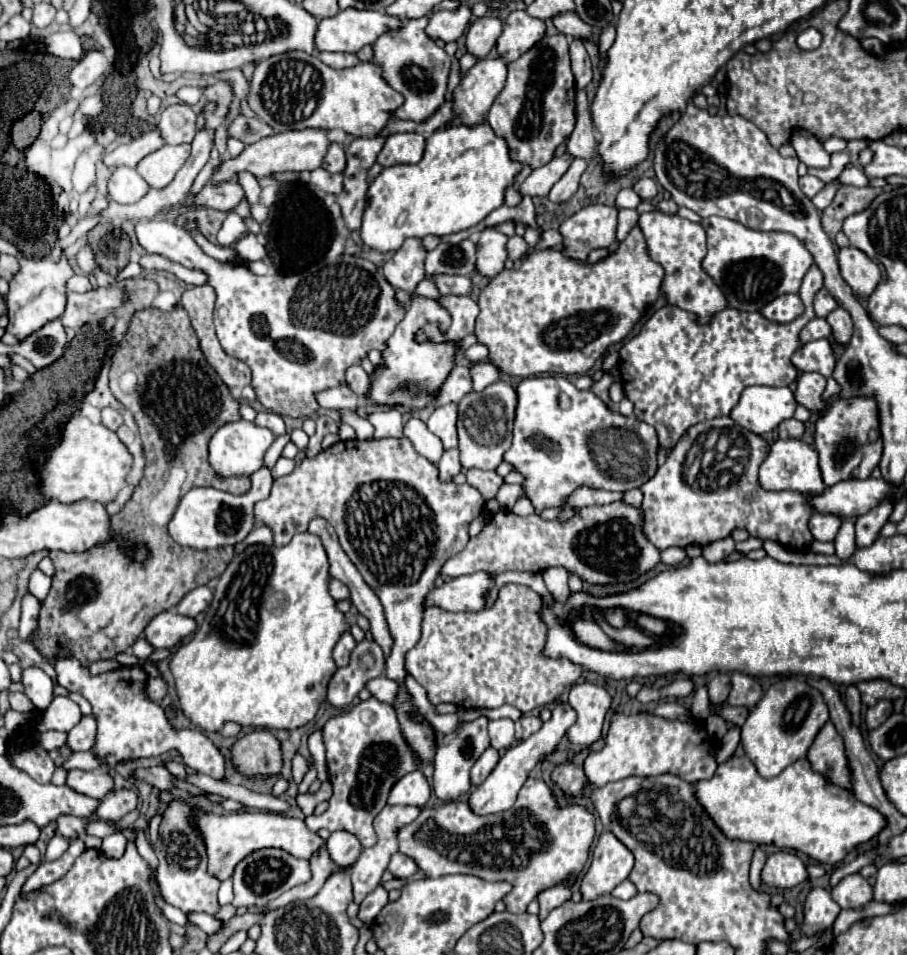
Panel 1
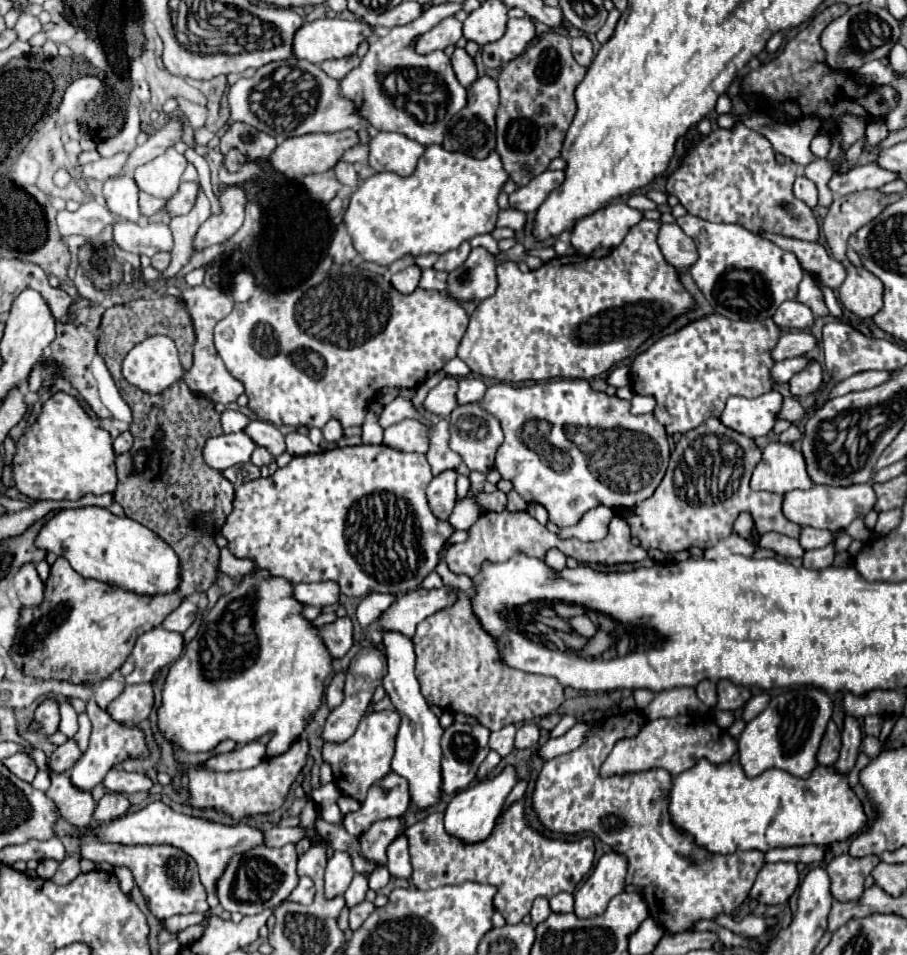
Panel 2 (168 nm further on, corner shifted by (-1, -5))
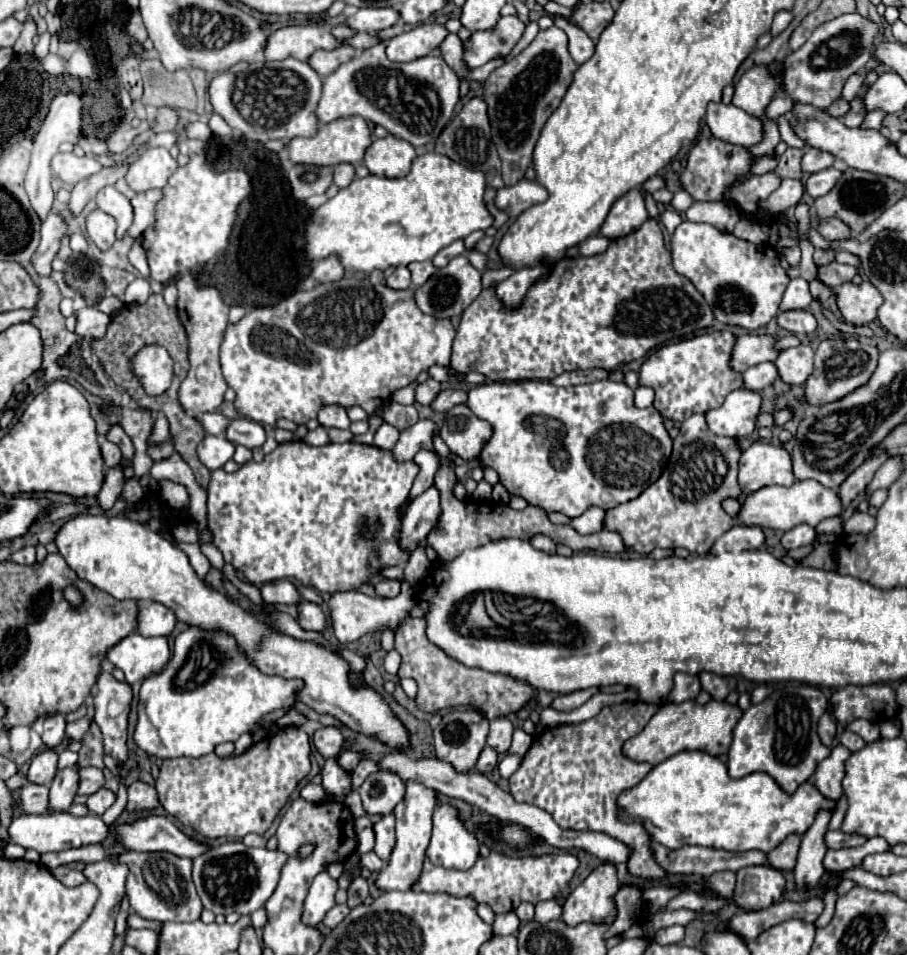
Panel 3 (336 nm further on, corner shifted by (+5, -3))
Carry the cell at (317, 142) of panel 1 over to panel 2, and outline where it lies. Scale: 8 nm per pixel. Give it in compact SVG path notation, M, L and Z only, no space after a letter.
M341 130L333 134L305 134L297 138L287 138L283 144L279 144L273 154L267 158L269 164L279 170L281 174L287 174L287 178L301 178L307 174L317 174L323 170L331 170L335 162L343 156L345 150L353 148L359 142L355 130Z

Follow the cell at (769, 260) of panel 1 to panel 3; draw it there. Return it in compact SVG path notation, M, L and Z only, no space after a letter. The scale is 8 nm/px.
M689 220L681 222L671 234L673 268L693 282L721 324L741 326L745 330L765 326L779 312L779 302L789 278L779 260L769 258L773 252L775 250L769 246L757 246L747 240L739 240L729 232L717 230L711 224Z

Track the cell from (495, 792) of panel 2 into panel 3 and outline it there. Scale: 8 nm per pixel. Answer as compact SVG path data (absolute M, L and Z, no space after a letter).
M449 804L435 808L433 832L425 856L443 868L469 870L479 858L479 842Z

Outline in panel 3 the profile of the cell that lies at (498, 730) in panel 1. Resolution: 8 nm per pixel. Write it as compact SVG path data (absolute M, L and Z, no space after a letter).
M495 718L491 720L491 730L487 736L487 744L499 752L505 754L511 746L511 734L513 734L513 724L509 722L509 718Z

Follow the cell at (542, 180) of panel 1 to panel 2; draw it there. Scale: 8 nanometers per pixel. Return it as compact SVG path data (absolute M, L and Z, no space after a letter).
M547 170L535 176L527 186L521 186L513 194L509 194L511 208L517 208L521 212L535 212L547 198L547 194L563 182L563 178L563 170Z

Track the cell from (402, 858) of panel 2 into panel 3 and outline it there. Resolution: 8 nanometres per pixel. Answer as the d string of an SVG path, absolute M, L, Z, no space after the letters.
M393 814L383 816L379 822L373 824L373 830L375 830L375 848L373 850L381 860L387 862L391 856L393 844L395 844L395 816Z

